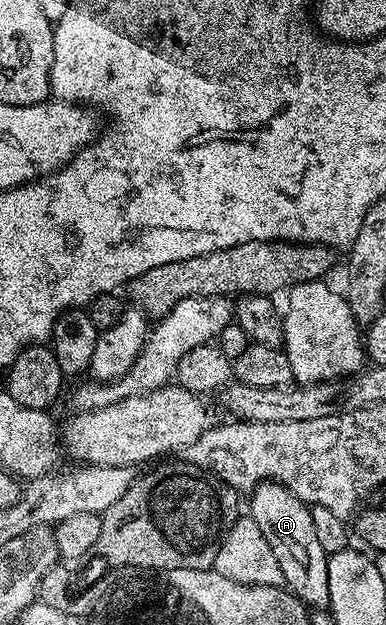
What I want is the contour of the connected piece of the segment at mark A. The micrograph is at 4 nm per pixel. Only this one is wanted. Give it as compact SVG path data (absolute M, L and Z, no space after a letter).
M261 482L250 498L253 499L249 502L248 517L259 524L259 532L263 532L267 544L271 544L271 552L275 552L275 560L279 560L279 569L283 571L285 586L310 608L328 607L329 555L323 552L319 540L315 540L312 509L278 482Z

